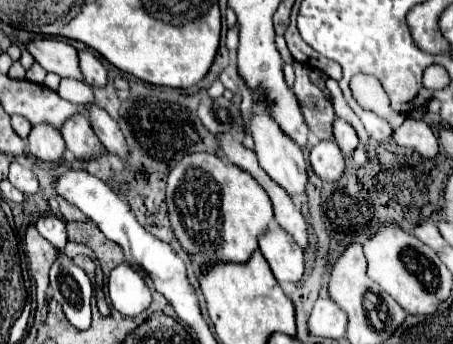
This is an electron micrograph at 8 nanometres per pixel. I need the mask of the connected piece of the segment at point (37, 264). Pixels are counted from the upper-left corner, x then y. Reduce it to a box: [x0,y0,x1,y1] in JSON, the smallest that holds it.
[23,225,54,321]

